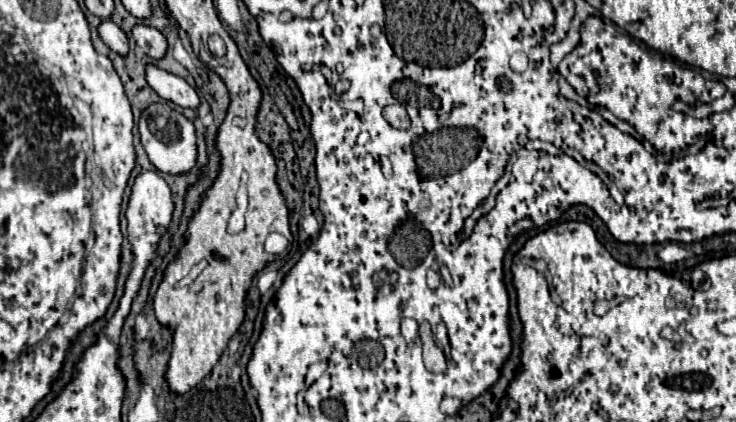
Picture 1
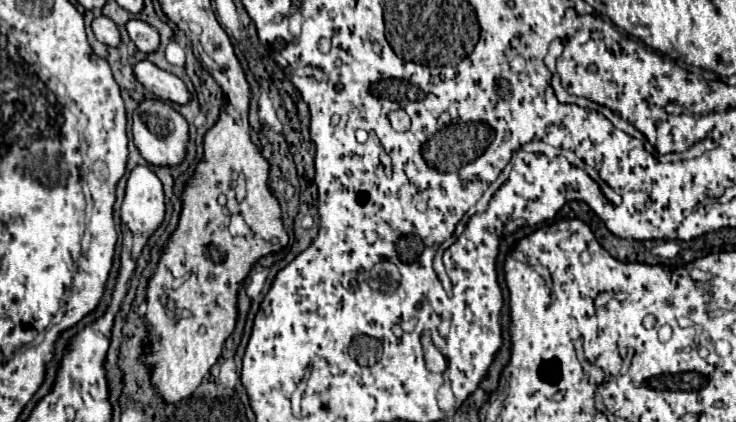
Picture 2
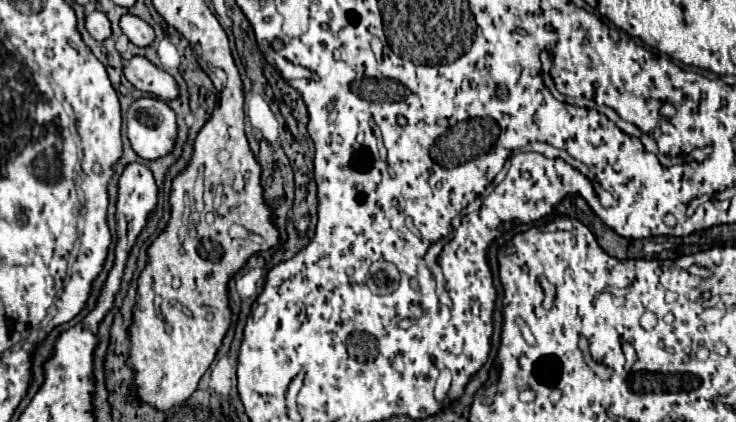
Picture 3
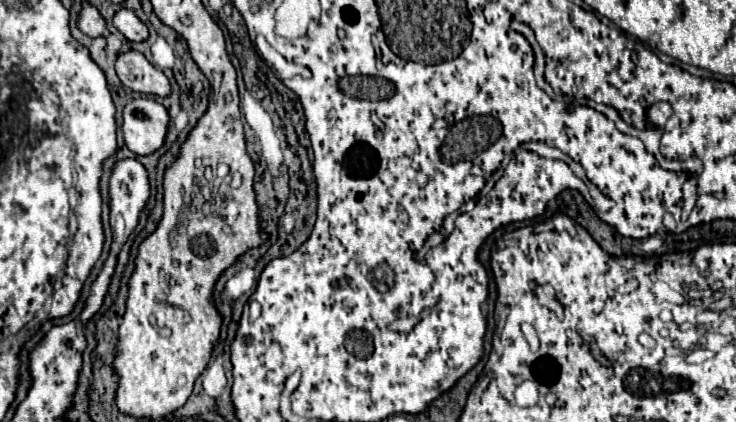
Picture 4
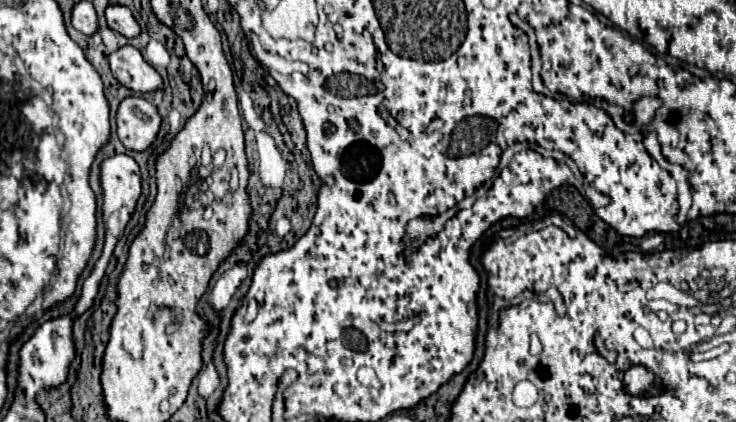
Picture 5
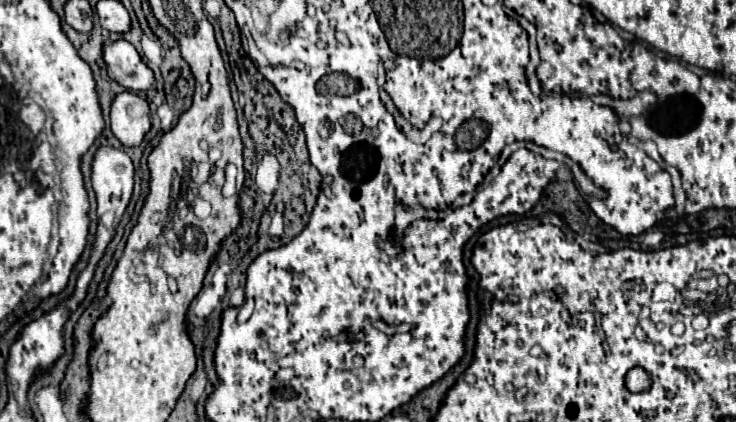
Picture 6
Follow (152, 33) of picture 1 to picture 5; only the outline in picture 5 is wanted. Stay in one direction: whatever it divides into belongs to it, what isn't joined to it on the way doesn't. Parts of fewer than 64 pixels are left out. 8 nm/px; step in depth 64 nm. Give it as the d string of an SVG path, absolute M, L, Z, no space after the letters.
M108 6L106 8L106 20L108 20L108 26L120 34L124 34L126 38L134 38L134 36L140 36L142 28L140 24L134 20L132 12L126 8L126 6Z

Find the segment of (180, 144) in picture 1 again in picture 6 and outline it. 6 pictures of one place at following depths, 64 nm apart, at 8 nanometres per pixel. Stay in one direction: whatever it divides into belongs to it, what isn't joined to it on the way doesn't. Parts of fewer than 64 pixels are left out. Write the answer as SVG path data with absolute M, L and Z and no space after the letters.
M122 92L112 102L110 128L124 146L140 146L152 128L150 106L134 92Z

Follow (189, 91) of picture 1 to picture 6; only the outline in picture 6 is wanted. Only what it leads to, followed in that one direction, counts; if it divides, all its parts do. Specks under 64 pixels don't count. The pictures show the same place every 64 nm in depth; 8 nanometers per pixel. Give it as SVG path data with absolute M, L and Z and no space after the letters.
M118 40L114 44L104 44L104 60L108 74L126 90L144 92L154 86L154 72L142 62L138 50L130 42Z

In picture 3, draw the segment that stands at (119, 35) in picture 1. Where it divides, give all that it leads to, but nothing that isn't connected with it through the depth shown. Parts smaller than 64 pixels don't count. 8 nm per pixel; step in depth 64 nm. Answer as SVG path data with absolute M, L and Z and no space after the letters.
M94 10L92 14L86 16L86 28L90 32L90 36L98 42L104 42L106 38L112 36L112 28L110 28L110 20L106 18L106 14Z

